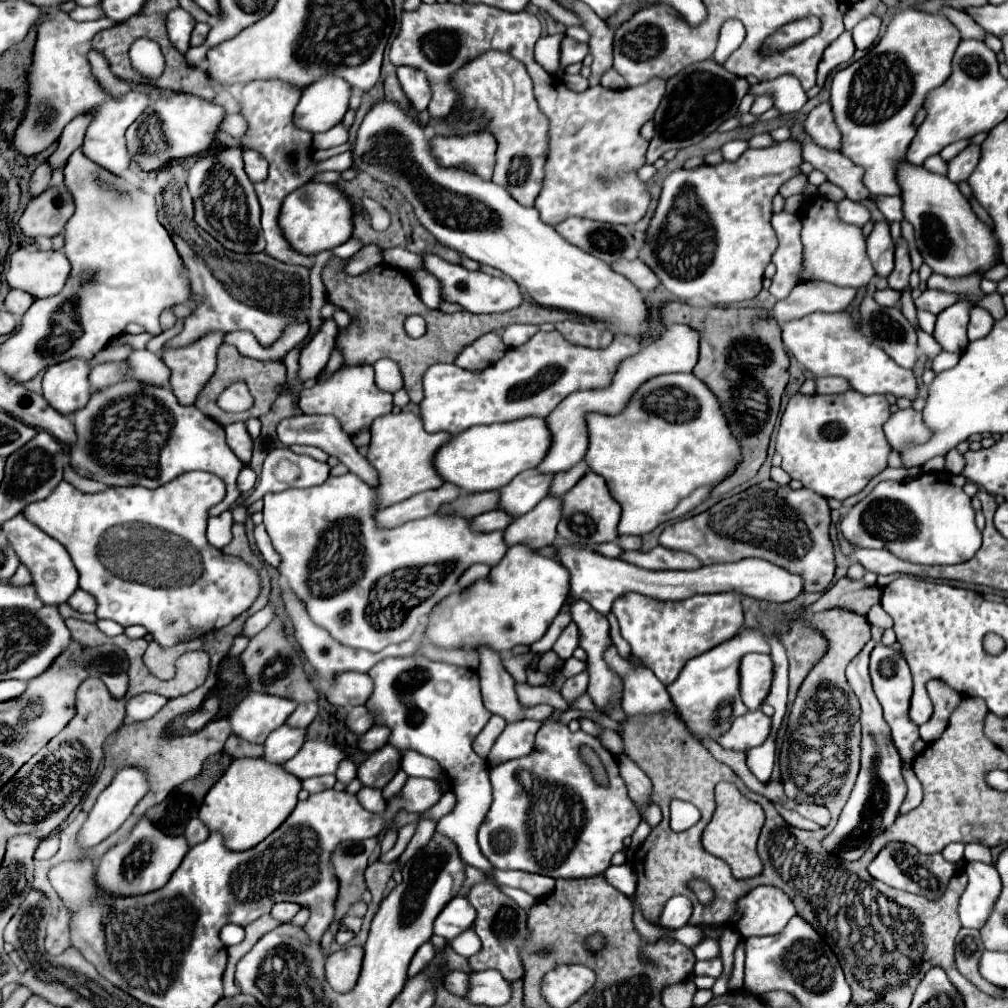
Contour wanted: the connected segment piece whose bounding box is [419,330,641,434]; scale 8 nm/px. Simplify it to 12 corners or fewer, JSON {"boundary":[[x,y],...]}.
{"boundary":[[537,332],[471,372],[423,376],[427,432],[549,416],[609,386],[641,342],[603,350]]}

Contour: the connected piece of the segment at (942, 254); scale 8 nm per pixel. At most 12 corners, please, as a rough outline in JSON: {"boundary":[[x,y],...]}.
{"boundary":[[899,166],[905,220],[935,274],[983,276],[993,230],[957,184]]}

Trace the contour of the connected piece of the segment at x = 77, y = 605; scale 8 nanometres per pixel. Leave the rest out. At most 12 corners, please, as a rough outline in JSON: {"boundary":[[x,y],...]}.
{"boundary":[[77,590],[67,602],[81,613],[97,610],[95,598]]}

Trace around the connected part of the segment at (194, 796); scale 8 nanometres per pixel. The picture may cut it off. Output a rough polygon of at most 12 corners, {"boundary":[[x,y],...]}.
{"boundary":[[211,756],[205,768],[177,786],[149,818],[169,834],[183,834],[231,756]]}

